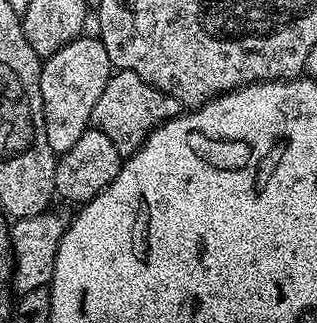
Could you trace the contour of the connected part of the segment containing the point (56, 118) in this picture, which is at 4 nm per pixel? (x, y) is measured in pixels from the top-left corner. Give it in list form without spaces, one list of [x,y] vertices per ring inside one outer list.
[[[80,36],[74,38],[65,48],[49,55],[39,72],[41,100],[45,116],[45,136],[49,136],[49,148],[56,156],[65,153],[91,126],[93,104],[105,92],[105,84],[111,79],[113,67],[105,44],[98,37]]]

